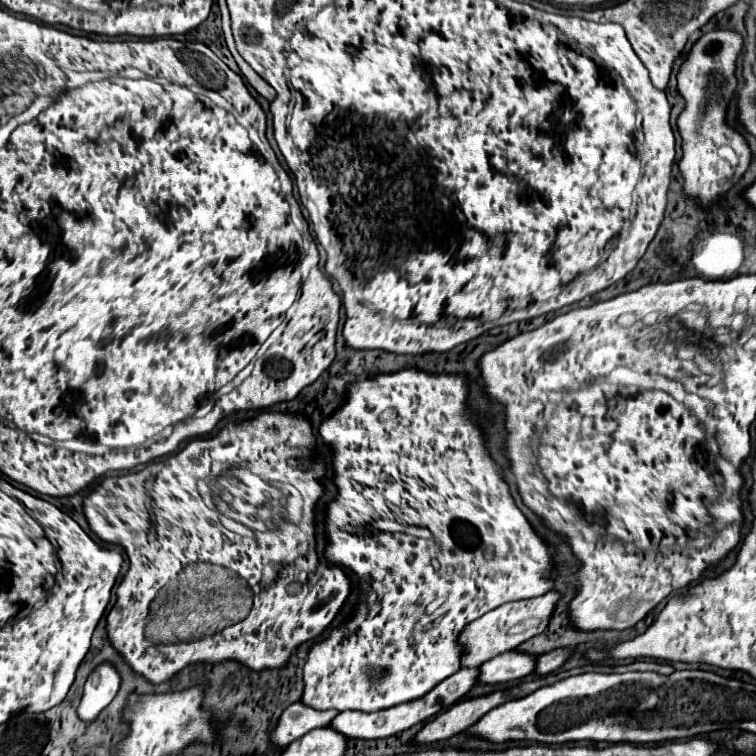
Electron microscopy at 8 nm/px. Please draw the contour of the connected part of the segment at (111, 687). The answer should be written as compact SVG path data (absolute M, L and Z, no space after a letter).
M103 663L99 665L87 679L85 683L85 691L83 691L83 699L79 703L79 717L83 721L95 721L99 717L99 713L113 701L113 697L119 691L119 675L115 671L113 665Z

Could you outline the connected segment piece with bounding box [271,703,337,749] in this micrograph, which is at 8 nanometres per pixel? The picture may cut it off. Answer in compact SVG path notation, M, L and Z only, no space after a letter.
M293 703L281 713L279 725L275 727L275 733L271 733L271 741L275 741L275 745L279 745L283 749L291 741L295 741L295 739L303 737L305 733L309 733L311 729L329 725L335 715L337 715L335 709L317 711L317 709L311 709L307 705Z

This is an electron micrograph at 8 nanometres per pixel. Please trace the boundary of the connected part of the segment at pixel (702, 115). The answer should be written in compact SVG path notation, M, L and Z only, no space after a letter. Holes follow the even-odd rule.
M735 31L705 33L691 49L687 61L679 71L679 93L687 101L677 119L683 141L683 159L679 171L687 195L695 195L703 205L709 205L723 195L733 183L741 179L751 161L751 151L745 139L725 125L725 109L737 87L735 61L743 51L743 37ZM703 157L703 159L691 159Z

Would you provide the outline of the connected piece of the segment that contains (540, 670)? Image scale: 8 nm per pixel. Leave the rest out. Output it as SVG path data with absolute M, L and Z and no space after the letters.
M555 649L555 651L539 655L537 665L535 665L535 673L537 675L549 675L549 673L557 671L569 659L569 655L571 655L569 649Z

